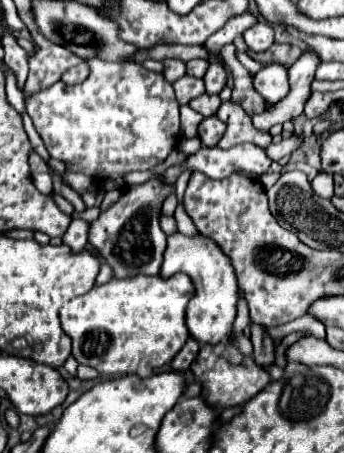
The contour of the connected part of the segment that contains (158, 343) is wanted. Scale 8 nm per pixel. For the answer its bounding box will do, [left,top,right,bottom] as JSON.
[60,274,194,376]

